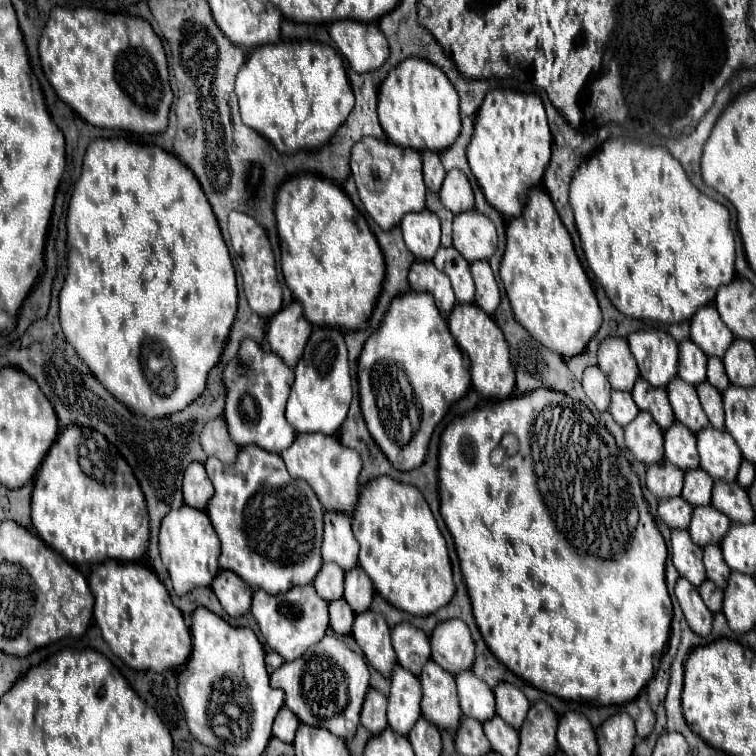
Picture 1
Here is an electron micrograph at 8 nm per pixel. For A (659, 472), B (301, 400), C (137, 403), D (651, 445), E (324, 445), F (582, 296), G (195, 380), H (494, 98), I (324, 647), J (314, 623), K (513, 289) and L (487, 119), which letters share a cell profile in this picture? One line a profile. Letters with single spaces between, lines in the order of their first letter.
A
B
C G
D
E
F K
H L
I
J

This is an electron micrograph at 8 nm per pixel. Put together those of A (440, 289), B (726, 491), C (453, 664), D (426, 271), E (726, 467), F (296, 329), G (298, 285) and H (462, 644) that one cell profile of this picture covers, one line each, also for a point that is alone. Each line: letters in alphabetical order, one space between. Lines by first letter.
A D
B
C H
E
F
G

